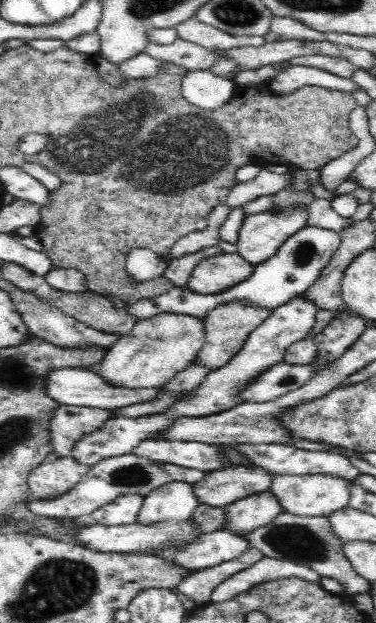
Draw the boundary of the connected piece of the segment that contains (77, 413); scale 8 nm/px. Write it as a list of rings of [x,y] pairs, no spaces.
[[[59,405],[51,419],[51,454],[54,459],[71,456],[75,443],[91,435],[111,418],[111,412],[99,407]]]

